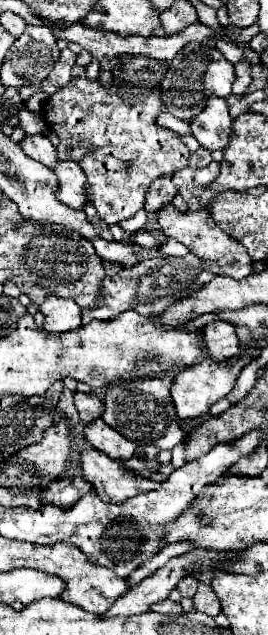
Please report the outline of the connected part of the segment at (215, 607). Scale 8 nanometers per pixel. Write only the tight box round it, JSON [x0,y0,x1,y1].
[194,584,220,616]

